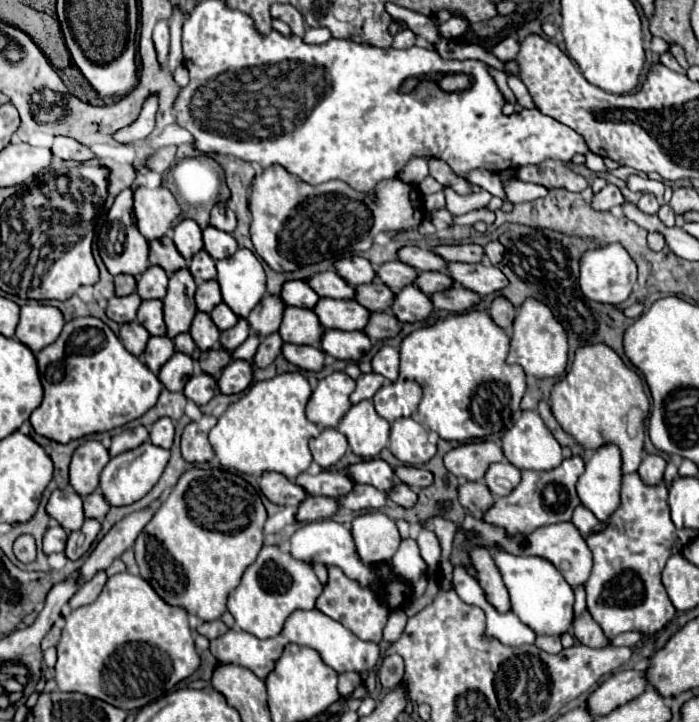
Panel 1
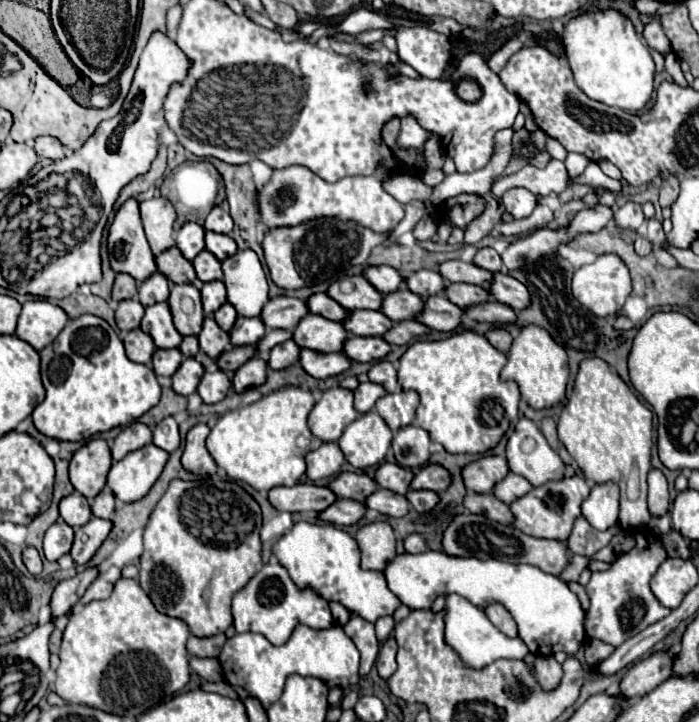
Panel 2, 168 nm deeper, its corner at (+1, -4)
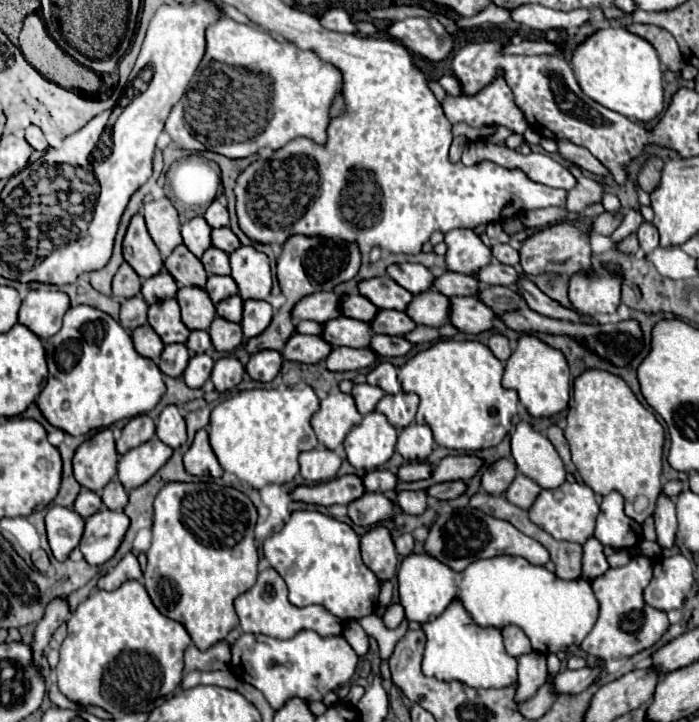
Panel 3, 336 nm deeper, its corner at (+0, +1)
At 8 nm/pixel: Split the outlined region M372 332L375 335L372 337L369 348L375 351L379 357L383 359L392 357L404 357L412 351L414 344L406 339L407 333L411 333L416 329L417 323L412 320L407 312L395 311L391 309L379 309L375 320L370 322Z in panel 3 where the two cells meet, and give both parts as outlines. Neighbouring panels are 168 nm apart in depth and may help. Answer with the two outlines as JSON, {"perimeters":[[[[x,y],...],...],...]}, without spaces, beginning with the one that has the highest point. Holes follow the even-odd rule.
{"perimeters":[[[[379,309],[375,320],[370,322],[372,332],[383,336],[407,336],[417,323],[412,320],[407,312],[395,311],[391,309]]],[[[375,334],[369,345],[369,348],[383,359],[404,357],[412,351],[412,347],[414,344],[408,341],[406,336],[383,336],[381,334]]]]}

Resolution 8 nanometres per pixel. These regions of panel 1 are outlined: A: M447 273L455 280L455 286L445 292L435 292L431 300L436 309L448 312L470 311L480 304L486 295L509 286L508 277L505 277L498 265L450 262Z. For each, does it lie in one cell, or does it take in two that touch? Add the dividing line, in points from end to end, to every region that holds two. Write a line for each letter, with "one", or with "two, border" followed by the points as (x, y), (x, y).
A: two, border (455, 283), (459, 282), (483, 296)

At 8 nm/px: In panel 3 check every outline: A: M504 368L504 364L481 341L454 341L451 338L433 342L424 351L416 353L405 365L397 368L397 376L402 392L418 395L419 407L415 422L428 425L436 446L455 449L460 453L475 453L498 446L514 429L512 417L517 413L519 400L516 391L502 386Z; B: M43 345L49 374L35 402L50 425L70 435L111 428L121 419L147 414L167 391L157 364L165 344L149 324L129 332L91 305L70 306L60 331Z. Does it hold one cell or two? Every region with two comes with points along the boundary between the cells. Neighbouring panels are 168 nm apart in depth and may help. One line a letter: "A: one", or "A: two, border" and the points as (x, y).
A: one
B: two, border (131, 332), (131, 341), (134, 347), (141, 354), (156, 362)

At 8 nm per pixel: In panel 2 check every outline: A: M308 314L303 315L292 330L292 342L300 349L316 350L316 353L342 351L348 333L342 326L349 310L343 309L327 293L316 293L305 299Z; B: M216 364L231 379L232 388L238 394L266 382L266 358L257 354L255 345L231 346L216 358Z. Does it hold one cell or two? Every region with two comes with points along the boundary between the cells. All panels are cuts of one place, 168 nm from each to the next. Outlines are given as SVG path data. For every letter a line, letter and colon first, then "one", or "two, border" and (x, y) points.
A: two, border (308, 313), (314, 313), (341, 323)
B: two, border (257, 354), (247, 359), (234, 372), (231, 378)

